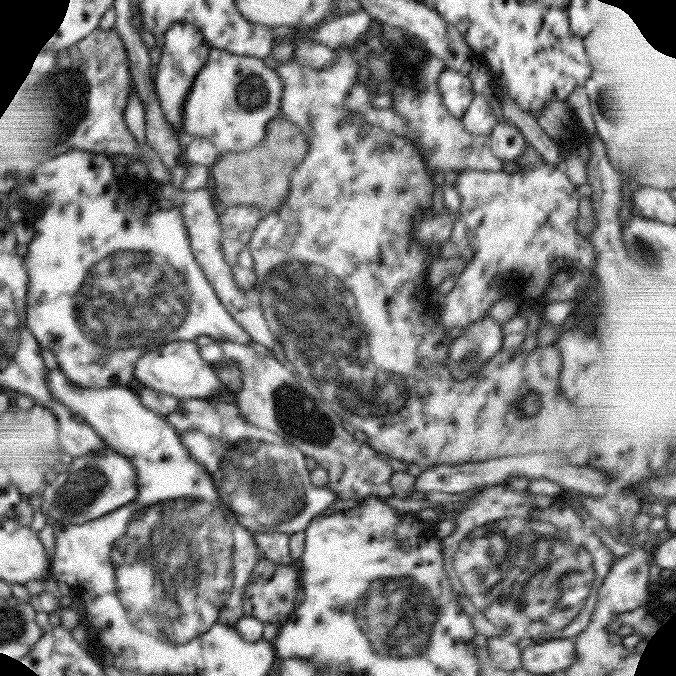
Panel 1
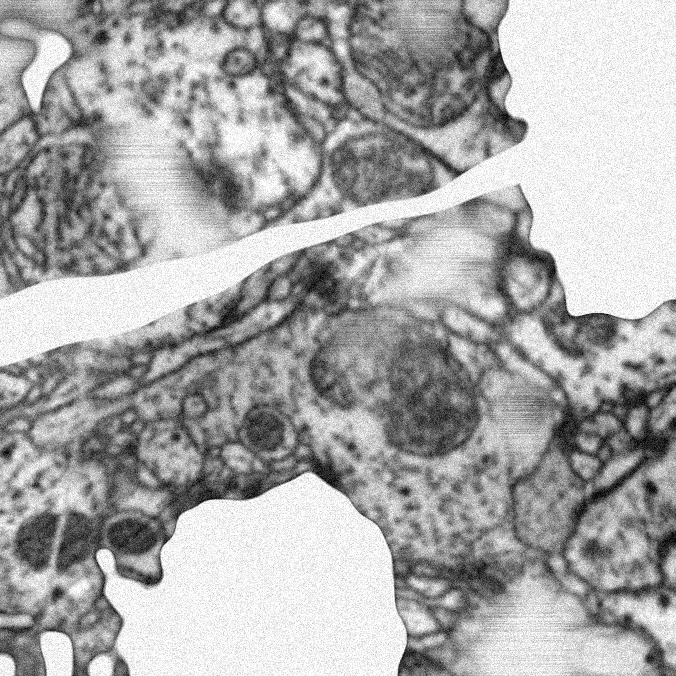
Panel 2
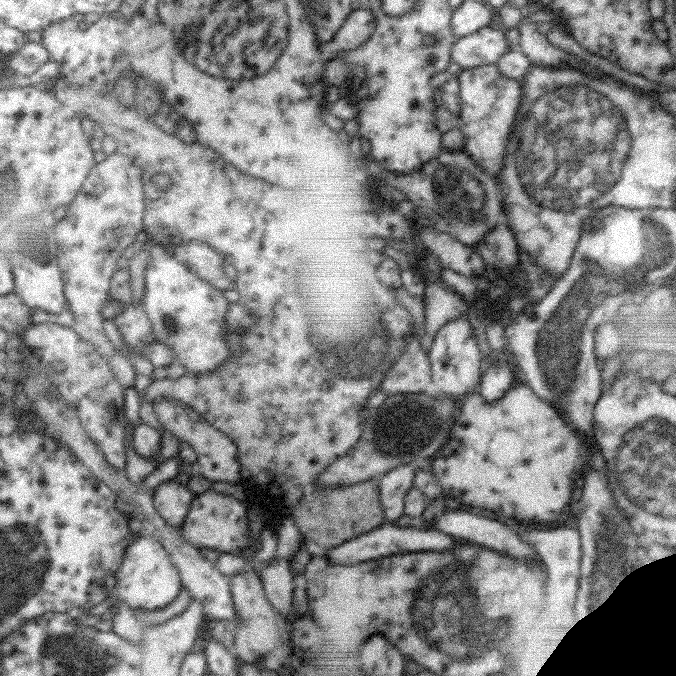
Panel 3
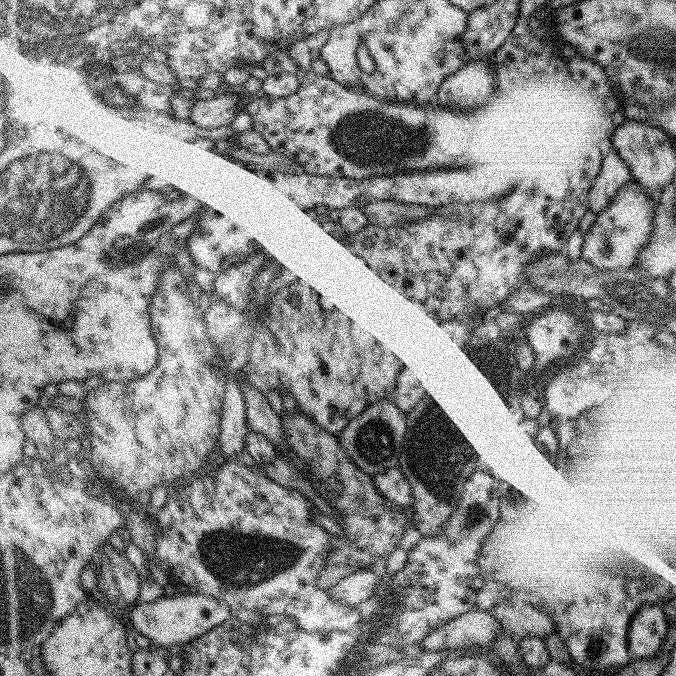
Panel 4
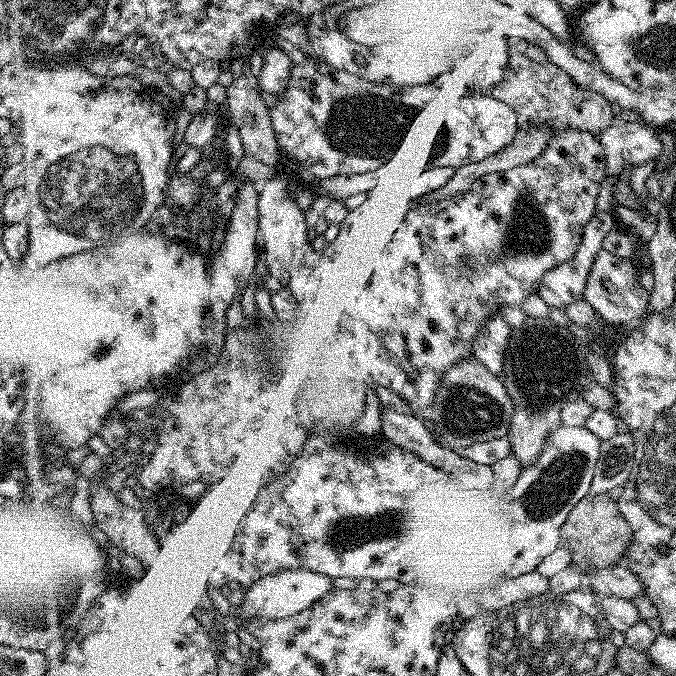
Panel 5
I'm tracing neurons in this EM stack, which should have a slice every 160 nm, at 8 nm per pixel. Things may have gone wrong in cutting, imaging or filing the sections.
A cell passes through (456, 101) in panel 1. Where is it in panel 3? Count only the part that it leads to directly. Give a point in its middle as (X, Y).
(173, 503)

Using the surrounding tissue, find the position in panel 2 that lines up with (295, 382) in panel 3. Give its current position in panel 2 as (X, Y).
(418, 470)

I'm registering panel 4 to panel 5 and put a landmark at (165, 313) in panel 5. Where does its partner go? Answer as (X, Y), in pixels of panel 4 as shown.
(97, 313)

